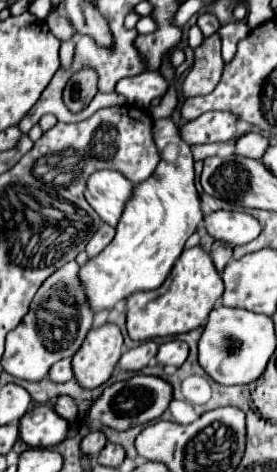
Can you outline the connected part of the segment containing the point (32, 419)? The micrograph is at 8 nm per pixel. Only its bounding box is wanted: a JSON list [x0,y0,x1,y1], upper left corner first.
[20,404,68,448]

